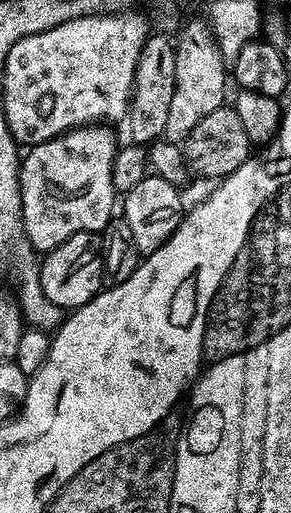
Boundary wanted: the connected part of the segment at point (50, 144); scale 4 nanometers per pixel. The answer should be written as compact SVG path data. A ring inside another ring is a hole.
M104 123L87 124L84 128L73 128L69 132L61 132L47 142L39 142L24 153L19 164L21 182L21 231L24 239L38 254L55 250L59 242L67 242L71 234L80 232L104 233L109 221L114 219L113 183L111 182L111 166L119 147L119 140L113 137L112 127Z

